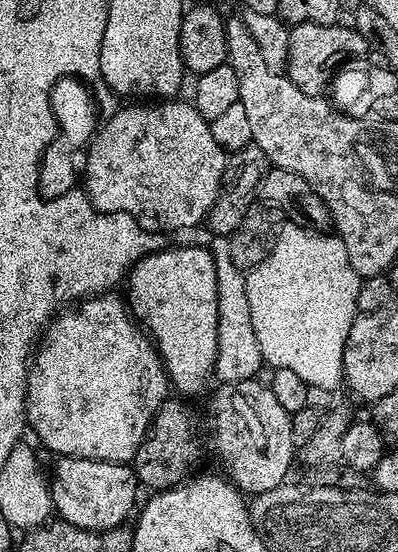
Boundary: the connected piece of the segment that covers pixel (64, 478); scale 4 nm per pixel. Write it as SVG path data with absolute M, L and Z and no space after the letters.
M63 456L56 462L58 464L54 466L53 476L51 472L49 480L49 493L60 519L66 520L71 526L79 526L92 532L106 532L126 523L125 518L129 511L131 514L138 503L139 491L137 475L129 464L112 464L74 456Z

